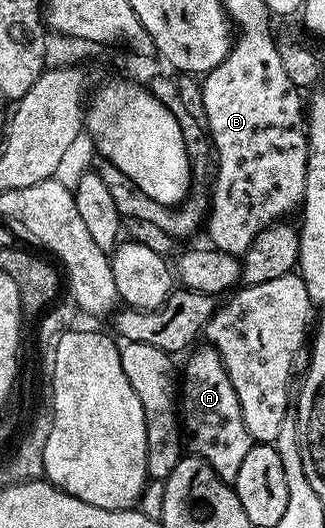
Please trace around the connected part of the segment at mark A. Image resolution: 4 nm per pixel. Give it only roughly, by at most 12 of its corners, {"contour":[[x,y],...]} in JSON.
{"contour":[[213,346],[180,370],[185,449],[233,483],[252,445]]}

